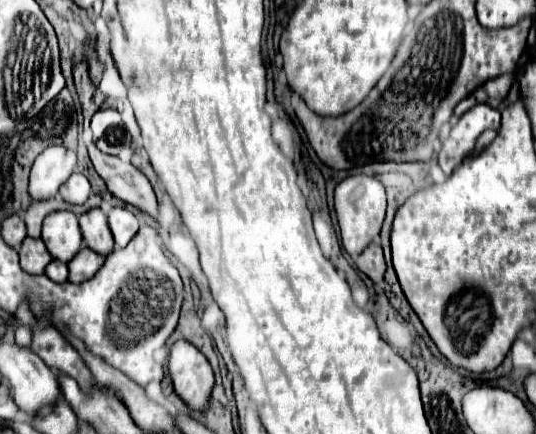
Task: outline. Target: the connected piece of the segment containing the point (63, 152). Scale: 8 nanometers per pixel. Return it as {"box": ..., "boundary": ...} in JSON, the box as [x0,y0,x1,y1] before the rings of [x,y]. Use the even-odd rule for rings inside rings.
{"box":[29,145,77,201],"boundary":[[[63,145],[47,147],[33,163],[29,195],[33,201],[51,199],[77,167],[77,153]]]}

